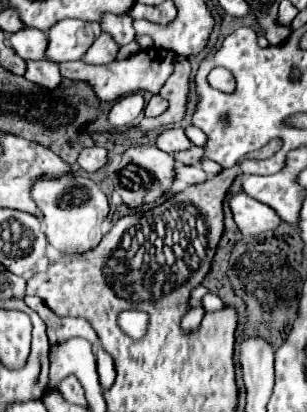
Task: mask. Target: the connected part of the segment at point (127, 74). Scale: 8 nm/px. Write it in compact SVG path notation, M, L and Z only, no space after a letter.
M151 47L151 49L137 51L129 59L111 61L107 65L87 65L83 61L69 61L69 63L61 63L59 67L61 67L61 75L67 79L89 81L101 101L115 101L115 99L121 99L123 95L137 93L137 91L159 93L159 89L163 87L163 83L167 81L167 77L173 71L173 65L171 65L173 57L175 57L173 51Z

